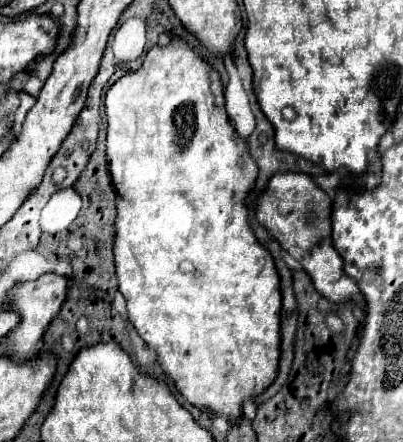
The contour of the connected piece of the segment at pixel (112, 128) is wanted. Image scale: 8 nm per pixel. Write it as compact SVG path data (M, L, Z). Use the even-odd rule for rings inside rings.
M171 40L169 46L155 46L147 52L145 62L139 70L129 72L127 76L119 78L105 96L105 112L109 118L107 128L107 160L113 178L113 186L119 194L117 204L117 220L115 220L115 268L117 268L117 282L119 292L127 300L127 316L145 342L149 350L157 354L157 362L163 372L173 378L177 390L201 412L221 412L229 424L239 424L243 418L243 402L247 398L255 398L263 394L273 380L277 378L279 370L279 356L281 356L281 288L279 288L279 274L271 254L259 244L251 226L249 226L249 210L245 206L247 194L255 188L257 180L257 164L253 162L247 142L235 132L231 120L225 112L225 98L223 98L223 84L219 74L199 58L199 54L185 44L183 40Z

